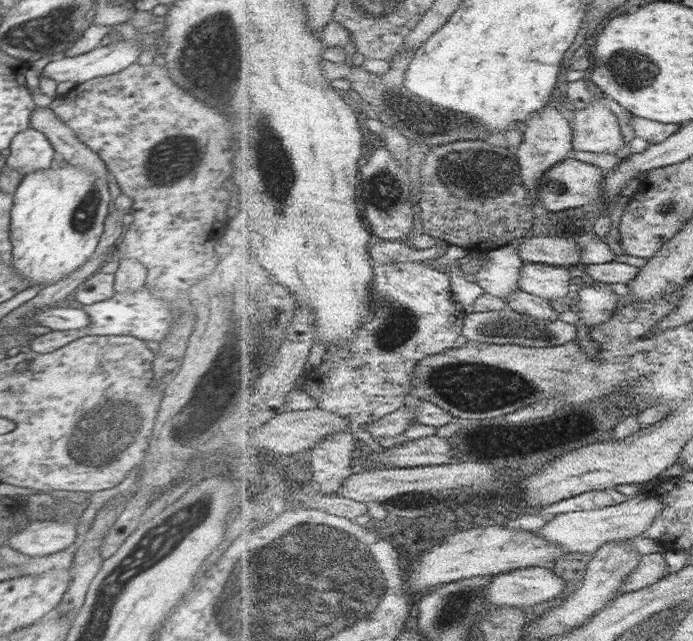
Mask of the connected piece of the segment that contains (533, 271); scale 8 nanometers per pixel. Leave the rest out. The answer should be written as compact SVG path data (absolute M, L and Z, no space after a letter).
M526 262L520 286L522 286L521 290L525 292L532 292L535 296L542 296L550 300L572 296L579 287L569 266L559 267L558 265L532 262Z

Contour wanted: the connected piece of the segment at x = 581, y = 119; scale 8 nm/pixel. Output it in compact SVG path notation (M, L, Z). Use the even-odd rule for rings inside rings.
M596 98L590 108L577 109L574 121L575 150L618 154L626 146L626 138L618 116L605 101Z

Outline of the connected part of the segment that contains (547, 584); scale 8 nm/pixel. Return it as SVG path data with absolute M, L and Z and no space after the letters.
M528 566L492 578L487 595L492 605L541 606L555 598L561 598L568 588L566 580L550 568Z

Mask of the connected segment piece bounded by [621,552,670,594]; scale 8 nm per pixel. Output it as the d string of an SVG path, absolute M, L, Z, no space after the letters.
M656 552L644 555L640 566L632 577L628 577L621 586L621 594L636 592L649 586L656 585L670 575L670 564L664 553Z

